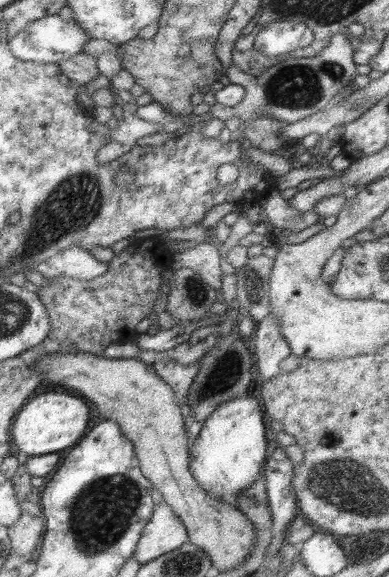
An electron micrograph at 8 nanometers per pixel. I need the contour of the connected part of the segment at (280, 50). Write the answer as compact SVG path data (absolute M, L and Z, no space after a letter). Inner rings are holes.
M295 21L269 22L257 31L253 50L257 50L261 56L286 56L297 48L309 46L311 40L313 33L307 25Z

